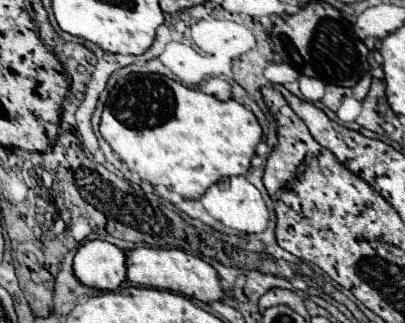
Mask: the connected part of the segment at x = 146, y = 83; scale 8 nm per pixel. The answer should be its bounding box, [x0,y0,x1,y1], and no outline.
[101,75,263,199]

